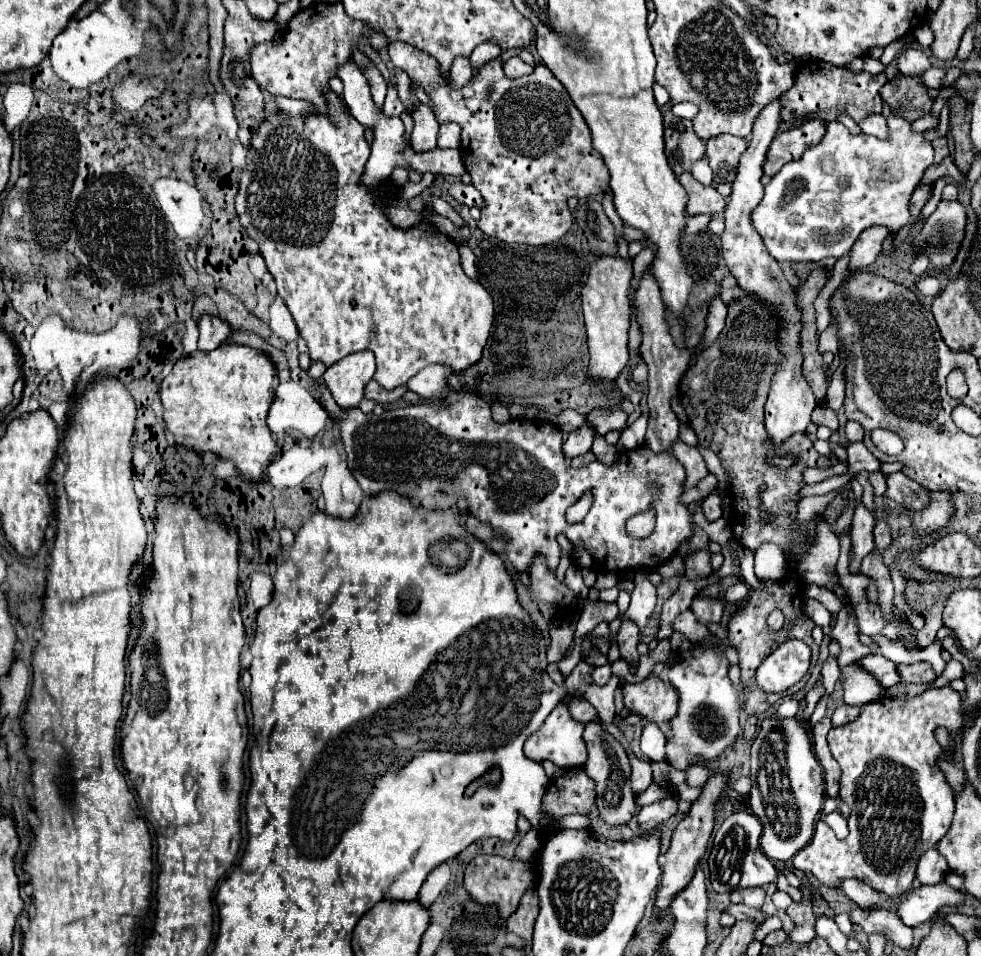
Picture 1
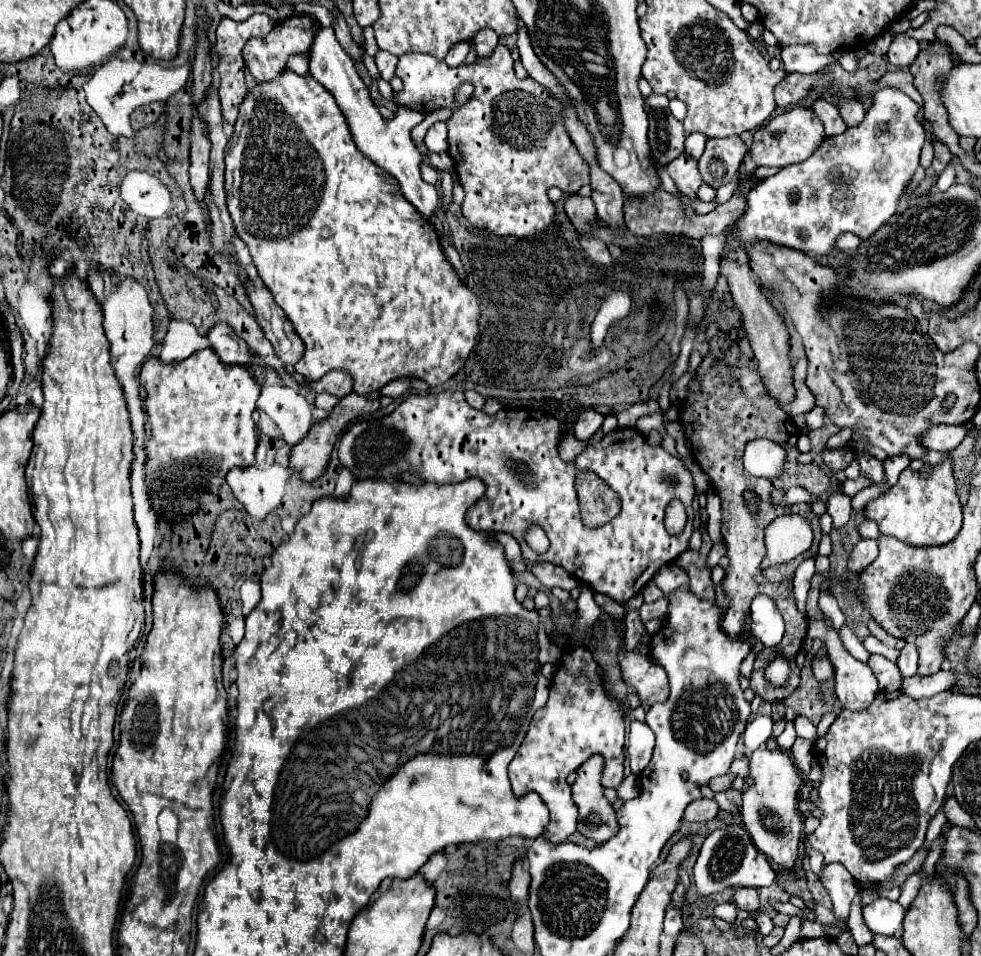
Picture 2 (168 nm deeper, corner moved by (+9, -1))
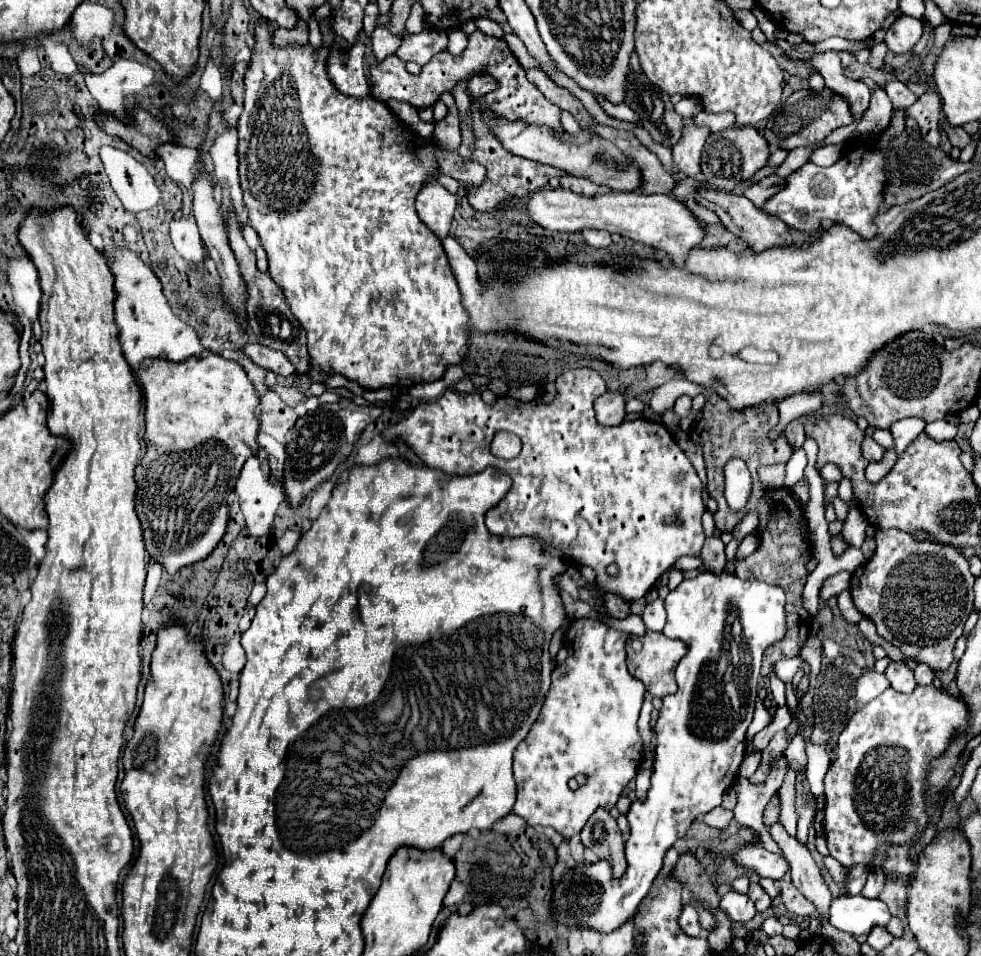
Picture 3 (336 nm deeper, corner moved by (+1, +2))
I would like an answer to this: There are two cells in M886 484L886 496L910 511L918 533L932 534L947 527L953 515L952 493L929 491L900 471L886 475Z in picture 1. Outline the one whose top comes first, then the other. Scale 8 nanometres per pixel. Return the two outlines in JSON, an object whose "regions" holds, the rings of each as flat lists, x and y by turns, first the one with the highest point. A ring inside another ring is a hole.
{"regions":[[[903,472,886,475,886,496,908,511,921,511,929,506,931,491,905,476]],[[931,491,929,506,921,511,910,511,912,524,918,533,932,534,939,529,947,527,948,521,953,515,952,493,946,491]]]}

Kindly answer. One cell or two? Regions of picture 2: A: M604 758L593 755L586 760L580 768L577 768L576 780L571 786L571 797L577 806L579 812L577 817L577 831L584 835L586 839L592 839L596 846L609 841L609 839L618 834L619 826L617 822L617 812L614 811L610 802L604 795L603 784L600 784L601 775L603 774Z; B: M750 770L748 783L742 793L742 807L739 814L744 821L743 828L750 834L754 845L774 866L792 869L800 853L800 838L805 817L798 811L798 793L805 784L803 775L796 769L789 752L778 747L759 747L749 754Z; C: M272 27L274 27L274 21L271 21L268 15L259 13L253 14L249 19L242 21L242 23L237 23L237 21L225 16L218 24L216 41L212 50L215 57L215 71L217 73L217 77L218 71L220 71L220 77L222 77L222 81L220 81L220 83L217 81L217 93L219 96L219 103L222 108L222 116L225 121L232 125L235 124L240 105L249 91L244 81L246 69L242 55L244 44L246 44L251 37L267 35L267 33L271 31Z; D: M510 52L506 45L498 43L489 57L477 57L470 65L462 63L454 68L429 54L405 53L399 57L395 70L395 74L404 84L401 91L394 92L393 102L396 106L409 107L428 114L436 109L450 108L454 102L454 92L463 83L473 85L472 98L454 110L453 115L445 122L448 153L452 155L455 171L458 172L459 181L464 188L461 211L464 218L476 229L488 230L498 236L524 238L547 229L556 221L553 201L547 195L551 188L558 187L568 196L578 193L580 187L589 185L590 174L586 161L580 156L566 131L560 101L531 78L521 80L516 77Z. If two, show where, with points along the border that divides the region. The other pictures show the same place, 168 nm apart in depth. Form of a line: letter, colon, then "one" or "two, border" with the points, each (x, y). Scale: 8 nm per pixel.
A: one
B: one
C: one
D: one

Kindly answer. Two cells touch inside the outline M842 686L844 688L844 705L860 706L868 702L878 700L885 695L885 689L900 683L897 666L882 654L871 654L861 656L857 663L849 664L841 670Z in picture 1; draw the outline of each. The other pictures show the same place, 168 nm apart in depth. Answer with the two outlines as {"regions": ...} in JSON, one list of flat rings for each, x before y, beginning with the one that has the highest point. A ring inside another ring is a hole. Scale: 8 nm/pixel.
{"regions":[[[871,654,861,656,857,664,866,672,873,675,879,682,881,687,887,689,900,683,899,673,897,673,897,666,882,654]],[[857,663,849,664,841,671,844,705,855,707,884,697,885,689]]]}

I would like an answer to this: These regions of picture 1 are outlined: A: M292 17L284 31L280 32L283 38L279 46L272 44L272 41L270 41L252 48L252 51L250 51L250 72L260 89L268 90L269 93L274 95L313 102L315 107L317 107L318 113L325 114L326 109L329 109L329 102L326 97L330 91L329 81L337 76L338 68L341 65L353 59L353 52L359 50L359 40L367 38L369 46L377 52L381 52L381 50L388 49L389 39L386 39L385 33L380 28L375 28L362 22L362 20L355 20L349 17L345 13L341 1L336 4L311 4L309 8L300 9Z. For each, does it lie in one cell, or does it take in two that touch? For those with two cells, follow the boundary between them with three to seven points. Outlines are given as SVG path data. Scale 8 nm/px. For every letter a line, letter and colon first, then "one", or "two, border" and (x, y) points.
A: one

